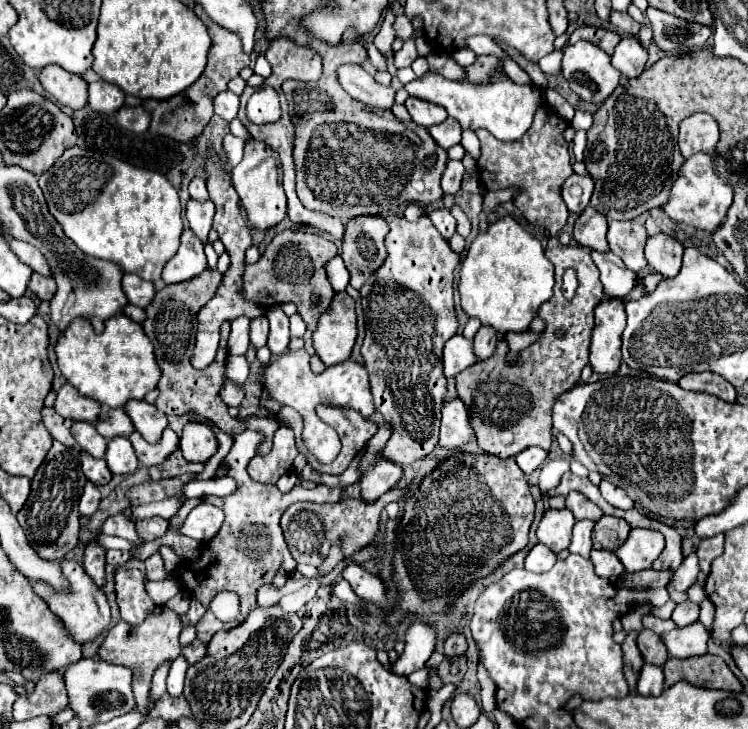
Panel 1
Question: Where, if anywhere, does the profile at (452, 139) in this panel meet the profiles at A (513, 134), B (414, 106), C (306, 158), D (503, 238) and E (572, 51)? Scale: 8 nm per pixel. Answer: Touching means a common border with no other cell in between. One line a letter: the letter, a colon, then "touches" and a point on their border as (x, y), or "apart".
A: touches (457, 121)
B: touches (439, 123)
C: touches (435, 140)
D: apart
E: apart

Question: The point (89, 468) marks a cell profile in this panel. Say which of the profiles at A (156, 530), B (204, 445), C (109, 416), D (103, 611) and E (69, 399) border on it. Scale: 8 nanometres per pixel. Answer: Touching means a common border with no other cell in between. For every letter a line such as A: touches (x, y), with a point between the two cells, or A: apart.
A: apart
B: apart
C: apart
D: apart
E: apart

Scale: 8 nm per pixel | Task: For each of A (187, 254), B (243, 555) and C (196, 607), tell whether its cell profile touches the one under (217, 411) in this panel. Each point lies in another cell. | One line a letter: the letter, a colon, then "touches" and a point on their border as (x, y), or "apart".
A: touches (188, 279)
B: touches (255, 431)
C: apart

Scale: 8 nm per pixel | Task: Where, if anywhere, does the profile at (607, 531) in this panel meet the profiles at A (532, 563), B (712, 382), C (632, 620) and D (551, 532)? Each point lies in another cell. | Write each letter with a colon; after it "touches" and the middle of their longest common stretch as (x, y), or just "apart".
A: apart
B: apart
C: apart
D: apart

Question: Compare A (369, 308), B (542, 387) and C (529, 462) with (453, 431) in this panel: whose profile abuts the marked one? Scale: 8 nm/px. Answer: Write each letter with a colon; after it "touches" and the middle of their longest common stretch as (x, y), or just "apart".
A: touches (440, 422)
B: touches (468, 417)
C: apart

